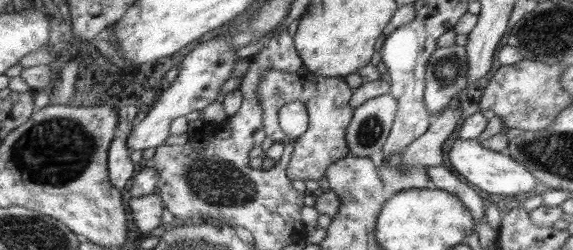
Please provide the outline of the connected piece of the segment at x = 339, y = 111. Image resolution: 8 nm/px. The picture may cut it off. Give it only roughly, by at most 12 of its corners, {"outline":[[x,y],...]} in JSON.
{"outline":[[268,70],[256,96],[274,143],[291,142],[278,109],[306,107],[287,174],[300,184],[327,176],[351,154],[355,112],[344,77]]}

